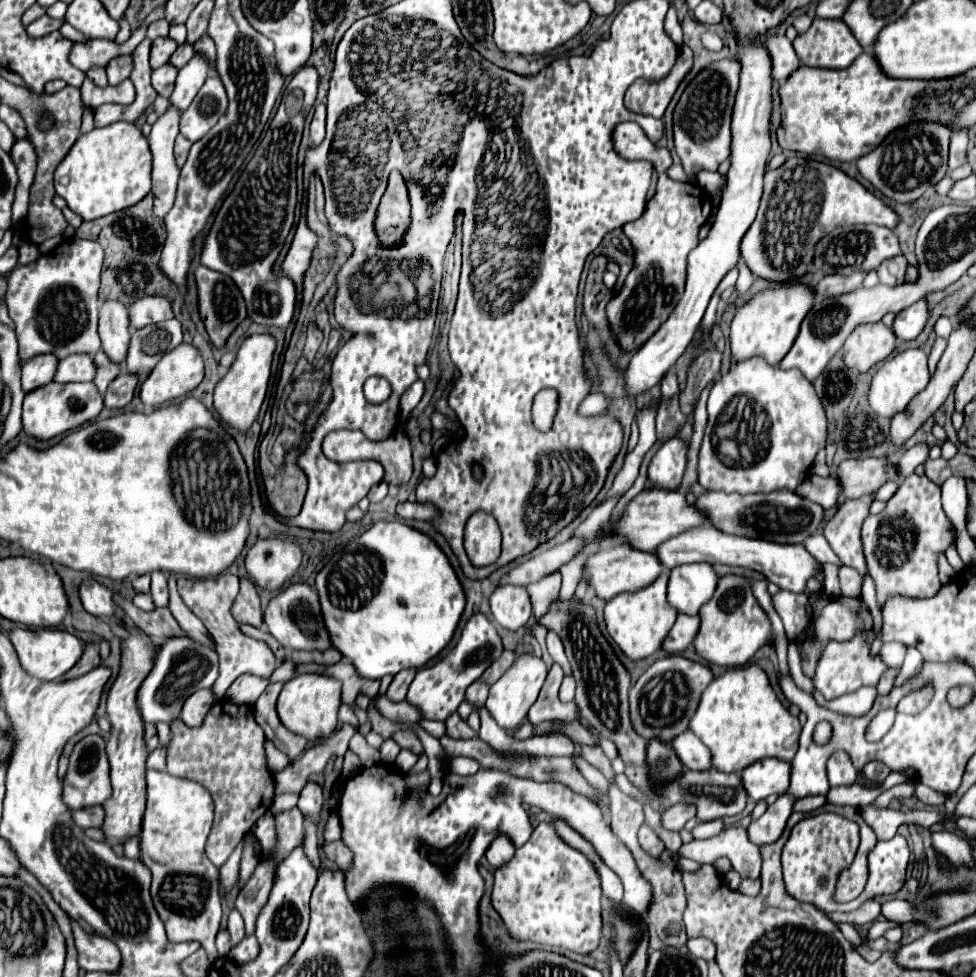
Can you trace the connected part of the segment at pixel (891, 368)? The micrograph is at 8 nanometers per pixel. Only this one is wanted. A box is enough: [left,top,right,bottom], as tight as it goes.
[869,348,929,418]

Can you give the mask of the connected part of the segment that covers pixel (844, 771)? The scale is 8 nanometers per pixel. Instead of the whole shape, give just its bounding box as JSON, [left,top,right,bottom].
[827,752,857,786]

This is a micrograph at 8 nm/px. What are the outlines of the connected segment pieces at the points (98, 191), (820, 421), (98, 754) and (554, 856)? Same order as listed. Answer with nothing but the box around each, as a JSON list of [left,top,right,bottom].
[[55,122,151,220],[699,356,827,494],[63,736,111,810],[492,822,601,954]]

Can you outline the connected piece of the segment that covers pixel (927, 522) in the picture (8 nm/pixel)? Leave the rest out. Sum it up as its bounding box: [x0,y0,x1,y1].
[863,474,953,610]

